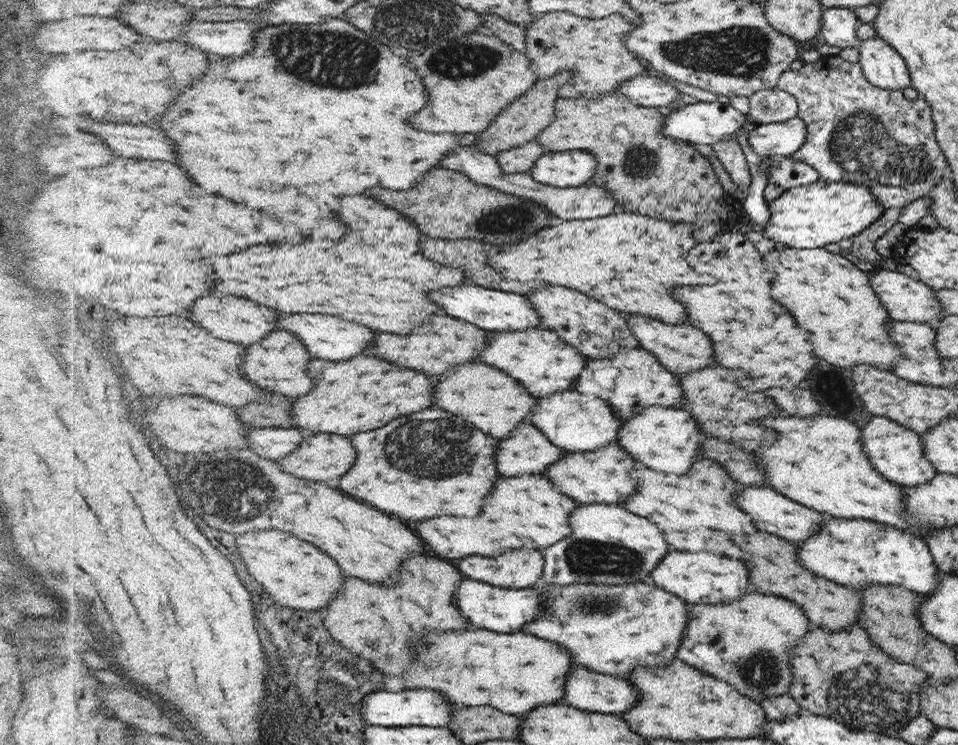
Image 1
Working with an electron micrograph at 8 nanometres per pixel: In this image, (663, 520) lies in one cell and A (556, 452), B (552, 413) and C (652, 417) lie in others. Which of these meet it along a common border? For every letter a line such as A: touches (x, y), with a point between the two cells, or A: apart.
A: apart
B: apart
C: touches (671, 474)

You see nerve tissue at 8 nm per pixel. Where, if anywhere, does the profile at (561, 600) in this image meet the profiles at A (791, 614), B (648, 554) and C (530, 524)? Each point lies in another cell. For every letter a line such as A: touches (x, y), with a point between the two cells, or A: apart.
A: touches (685, 629)
B: touches (593, 583)
C: apart

